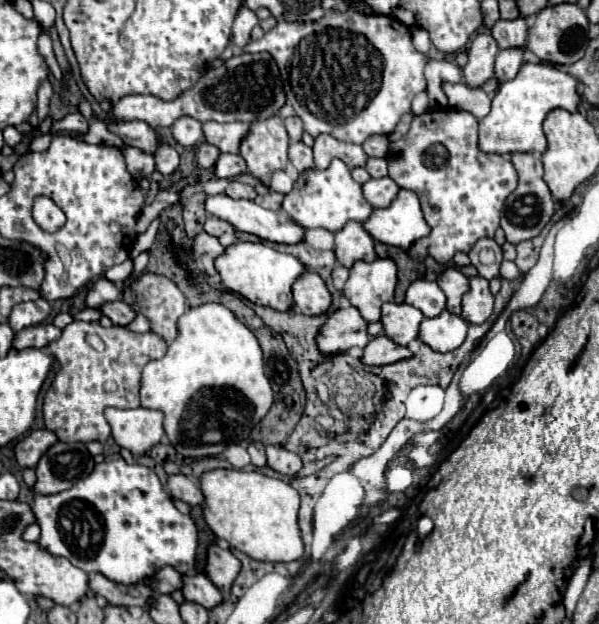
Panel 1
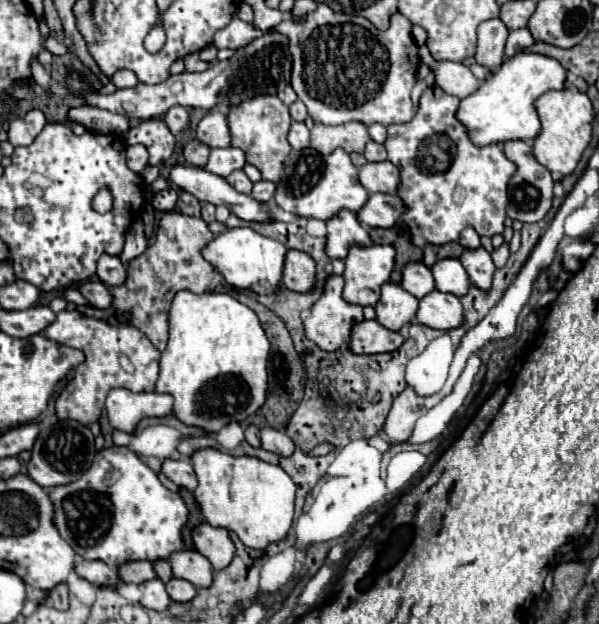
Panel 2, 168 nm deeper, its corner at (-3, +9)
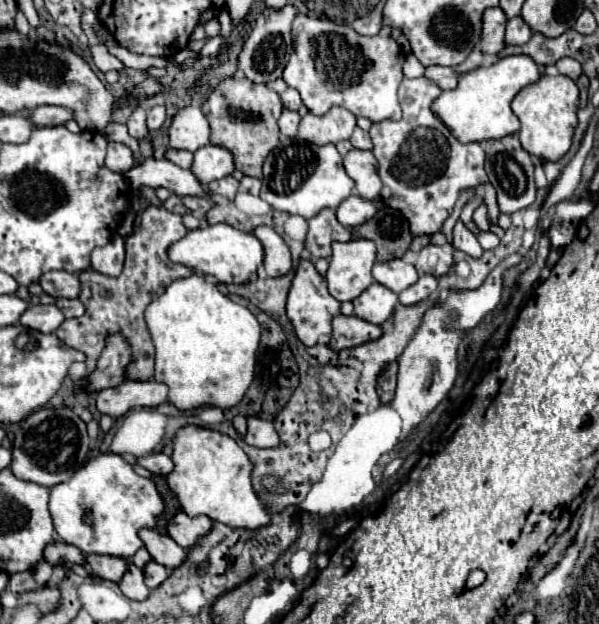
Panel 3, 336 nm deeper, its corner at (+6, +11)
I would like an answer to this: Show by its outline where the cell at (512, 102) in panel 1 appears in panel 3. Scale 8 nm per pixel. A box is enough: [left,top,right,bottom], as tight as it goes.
[433,55,541,143]

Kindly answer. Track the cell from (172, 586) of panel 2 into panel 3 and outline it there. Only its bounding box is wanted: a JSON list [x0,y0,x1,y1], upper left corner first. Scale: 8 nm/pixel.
[143,561,171,589]

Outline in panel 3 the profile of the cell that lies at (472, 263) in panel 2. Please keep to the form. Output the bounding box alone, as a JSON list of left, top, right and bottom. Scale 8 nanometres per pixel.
[451,221,483,259]

